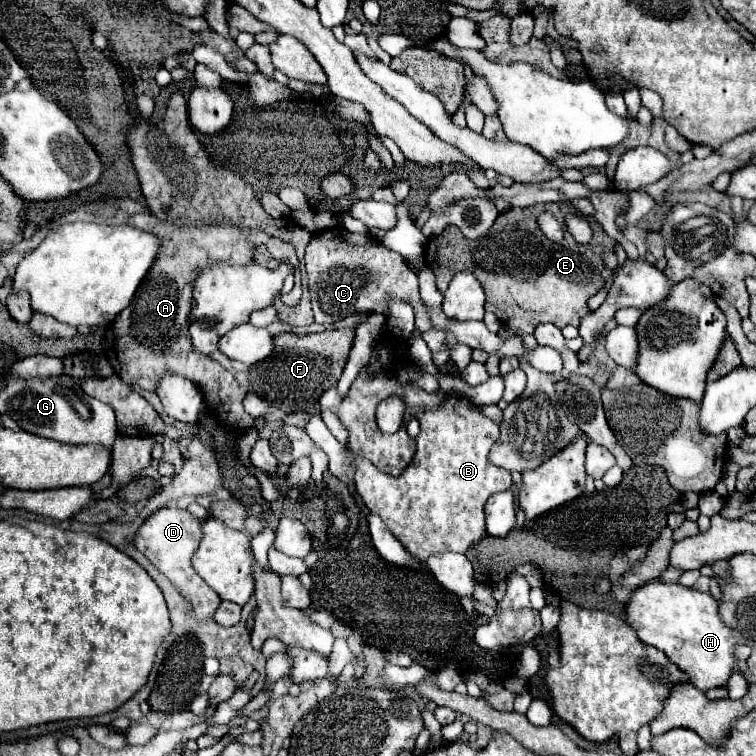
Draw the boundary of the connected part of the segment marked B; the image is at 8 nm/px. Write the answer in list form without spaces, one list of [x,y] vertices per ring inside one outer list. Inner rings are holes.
[[[446,393],[446,399],[436,409],[418,411],[416,419],[420,421],[420,435],[416,437],[416,453],[412,463],[400,477],[390,477],[374,467],[374,463],[354,463],[356,491],[362,497],[364,505],[382,517],[386,527],[396,535],[396,539],[414,553],[416,559],[426,561],[434,553],[442,551],[468,551],[472,545],[486,537],[484,523],[484,505],[486,501],[500,491],[512,487],[512,477],[508,471],[490,463],[488,453],[492,445],[500,439],[500,427],[486,419],[480,407],[472,405],[464,395]]]

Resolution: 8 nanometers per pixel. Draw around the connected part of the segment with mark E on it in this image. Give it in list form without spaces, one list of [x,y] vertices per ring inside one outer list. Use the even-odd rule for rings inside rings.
[[[548,203],[548,205],[534,205],[534,207],[524,207],[524,209],[518,209],[518,207],[512,207],[504,213],[498,215],[498,219],[494,221],[494,225],[480,237],[480,239],[466,239],[458,227],[446,227],[446,231],[442,235],[438,235],[436,239],[428,241],[426,245],[426,265],[432,269],[432,273],[436,275],[436,285],[438,285],[438,291],[446,291],[450,279],[454,277],[454,273],[458,271],[472,271],[474,277],[480,281],[486,295],[485,310],[492,311],[501,323],[508,325],[510,329],[514,329],[518,335],[520,333],[532,333],[536,329],[536,325],[540,323],[554,323],[558,329],[564,329],[566,325],[574,325],[578,327],[580,319],[584,315],[588,315],[588,299],[594,297],[602,287],[604,287],[604,279],[600,277],[600,263],[604,263],[602,255],[604,253],[610,253],[616,249],[616,241],[610,239],[602,227],[598,227],[598,223],[594,223],[592,217],[588,217],[588,221],[592,223],[592,241],[588,245],[582,245],[582,243],[576,243],[572,233],[568,231],[566,223],[564,223],[564,215],[566,213],[574,213],[574,211],[568,211],[568,205],[560,205],[560,203]],[[542,211],[550,211],[554,213],[554,217],[562,223],[564,227],[564,235],[566,235],[566,241],[562,243],[552,243],[548,237],[542,235],[538,223],[536,223],[536,217],[538,213]]]

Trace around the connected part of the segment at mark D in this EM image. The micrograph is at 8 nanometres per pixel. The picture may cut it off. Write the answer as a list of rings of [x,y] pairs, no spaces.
[[[158,509],[152,513],[144,525],[140,527],[134,543],[138,551],[142,551],[166,577],[172,579],[172,583],[178,587],[178,591],[192,603],[198,619],[210,619],[216,609],[220,607],[220,595],[208,587],[206,581],[200,579],[200,575],[192,567],[192,555],[196,553],[202,539],[202,523],[186,509]]]

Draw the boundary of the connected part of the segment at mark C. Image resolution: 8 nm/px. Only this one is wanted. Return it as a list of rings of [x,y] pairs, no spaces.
[[[332,227],[322,233],[316,233],[312,241],[306,247],[306,273],[308,273],[308,287],[310,287],[310,297],[312,297],[312,311],[316,323],[336,323],[348,315],[354,313],[382,313],[386,315],[386,293],[388,295],[398,295],[398,299],[406,299],[412,303],[414,313],[416,313],[416,329],[418,331],[428,331],[432,329],[428,309],[424,307],[420,295],[418,295],[418,279],[416,273],[412,273],[404,257],[382,247],[374,237],[370,235],[356,235],[346,231],[344,227]]]

